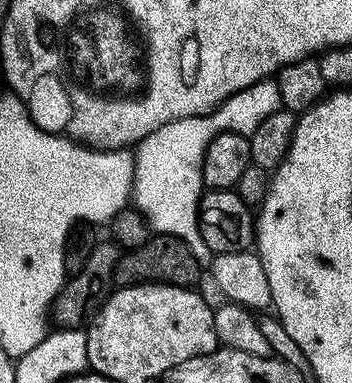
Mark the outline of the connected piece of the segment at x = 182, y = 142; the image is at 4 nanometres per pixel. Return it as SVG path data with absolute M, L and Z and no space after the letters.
M276 79L260 80L231 94L204 116L189 115L187 118L172 120L159 126L159 130L144 136L140 144L136 145L133 157L131 200L137 211L149 219L150 229L157 234L178 236L197 260L208 261L211 253L203 242L201 225L197 222L197 209L203 195L203 154L213 136L218 136L220 132L252 134L261 125L263 118L275 114L281 107Z

